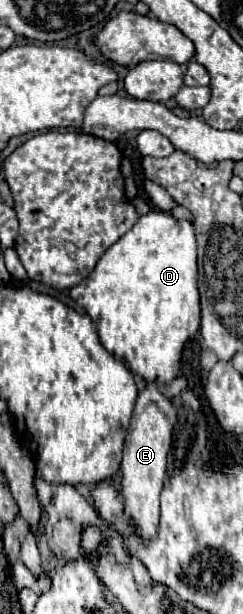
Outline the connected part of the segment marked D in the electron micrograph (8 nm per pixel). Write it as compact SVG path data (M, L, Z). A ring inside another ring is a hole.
M152 210L152 212L144 214L144 216L140 216L138 222L134 224L134 228L128 230L114 246L110 246L110 248L102 254L102 258L100 258L100 262L96 264L94 272L92 272L86 280L82 280L78 286L70 288L70 298L72 298L78 306L82 306L82 308L88 312L88 316L92 318L92 322L94 322L96 328L98 328L98 336L100 336L102 346L104 346L110 354L114 354L116 358L124 360L124 362L130 366L130 370L132 370L134 374L142 376L146 382L168 384L168 382L174 380L174 378L178 376L178 372L180 372L184 346L186 346L190 340L196 340L196 338L198 338L198 330L200 330L198 264L196 264L196 238L194 238L194 226L192 226L192 222L188 222L188 220L178 220L178 218L174 218L170 212L162 212L162 210Z

